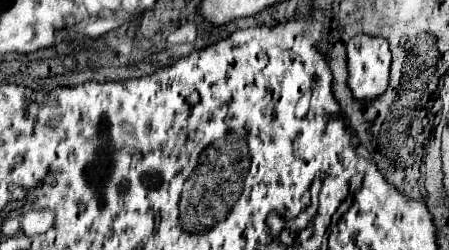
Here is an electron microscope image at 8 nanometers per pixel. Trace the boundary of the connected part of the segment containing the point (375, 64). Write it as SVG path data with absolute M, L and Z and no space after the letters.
M359 34L347 44L349 88L357 100L371 100L387 90L391 52L383 38Z

